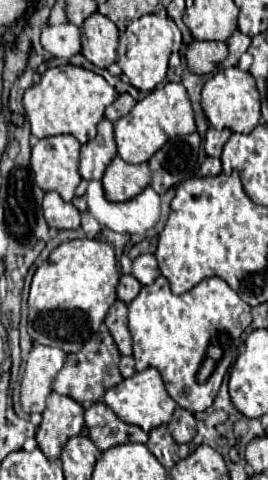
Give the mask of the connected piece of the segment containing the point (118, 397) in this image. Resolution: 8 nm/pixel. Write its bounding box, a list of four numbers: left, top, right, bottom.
[103,368,177,432]

